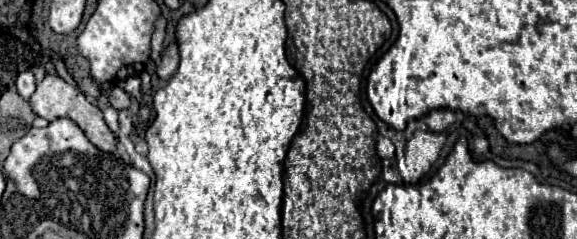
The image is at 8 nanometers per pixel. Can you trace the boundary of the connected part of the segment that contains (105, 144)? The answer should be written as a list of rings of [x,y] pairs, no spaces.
[[[45,75],[45,79],[37,83],[35,93],[31,95],[31,107],[33,107],[33,111],[35,111],[37,115],[45,117],[47,121],[53,121],[53,119],[57,119],[57,117],[69,117],[69,119],[73,119],[83,131],[87,131],[87,133],[85,133],[87,139],[89,139],[97,149],[101,149],[101,151],[105,151],[105,153],[111,153],[111,151],[115,149],[117,139],[115,139],[115,135],[111,133],[111,129],[105,125],[101,109],[99,109],[97,105],[89,103],[87,97],[85,97],[81,91],[77,91],[75,87],[71,87],[69,83],[65,83],[59,75]]]

